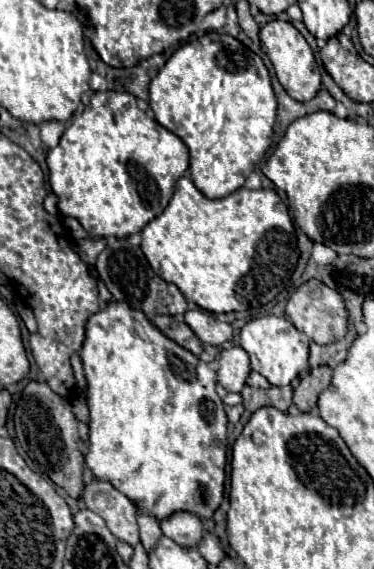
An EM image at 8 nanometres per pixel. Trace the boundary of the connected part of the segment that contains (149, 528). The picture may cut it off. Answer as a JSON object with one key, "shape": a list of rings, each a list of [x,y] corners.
{"shape":[[[137,514],[137,524],[139,524],[139,532],[141,532],[141,542],[145,546],[147,552],[151,552],[151,548],[155,548],[159,536],[161,536],[161,528],[159,528],[159,520],[153,516],[145,516],[145,514]]]}

